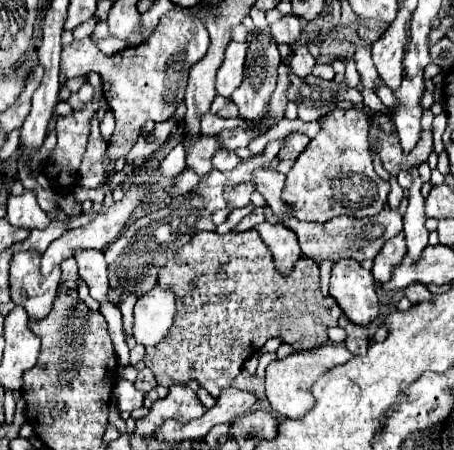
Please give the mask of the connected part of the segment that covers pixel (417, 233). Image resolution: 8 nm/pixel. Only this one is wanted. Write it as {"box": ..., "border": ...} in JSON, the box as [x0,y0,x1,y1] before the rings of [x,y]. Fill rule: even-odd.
{"box":[403,167,429,263],"border":[[[417,167],[409,169],[409,175],[413,177],[413,183],[409,187],[409,207],[407,213],[403,217],[403,231],[407,237],[407,257],[417,263],[421,259],[423,249],[427,247],[427,239],[429,239],[429,231],[425,227],[425,211],[423,211],[423,195],[421,195],[421,177]]]}

